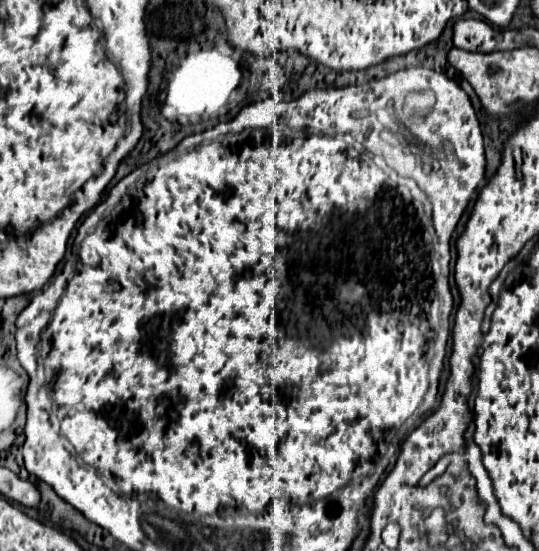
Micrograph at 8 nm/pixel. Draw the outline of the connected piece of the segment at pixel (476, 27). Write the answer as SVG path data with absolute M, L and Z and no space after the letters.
M458 20L454 24L454 46L468 52L486 52L486 28L484 20Z

